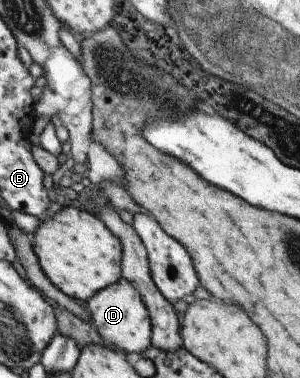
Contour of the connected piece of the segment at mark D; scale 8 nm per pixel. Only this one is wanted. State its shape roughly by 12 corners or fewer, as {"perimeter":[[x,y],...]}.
{"perimeter":[[130,281],[86,303],[106,344],[126,353],[151,345],[148,307]]}

